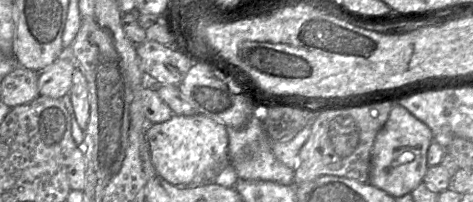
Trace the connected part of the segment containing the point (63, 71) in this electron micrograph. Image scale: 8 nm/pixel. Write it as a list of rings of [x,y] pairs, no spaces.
[[[62,56],[39,72],[39,96],[60,99],[68,94],[75,68],[76,63],[70,56]]]

